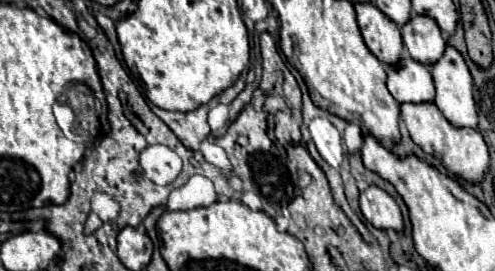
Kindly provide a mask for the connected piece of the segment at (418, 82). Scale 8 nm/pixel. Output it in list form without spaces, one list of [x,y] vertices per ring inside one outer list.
[[[401,59],[397,67],[387,67],[387,89],[397,103],[433,103],[433,79],[425,65]]]

